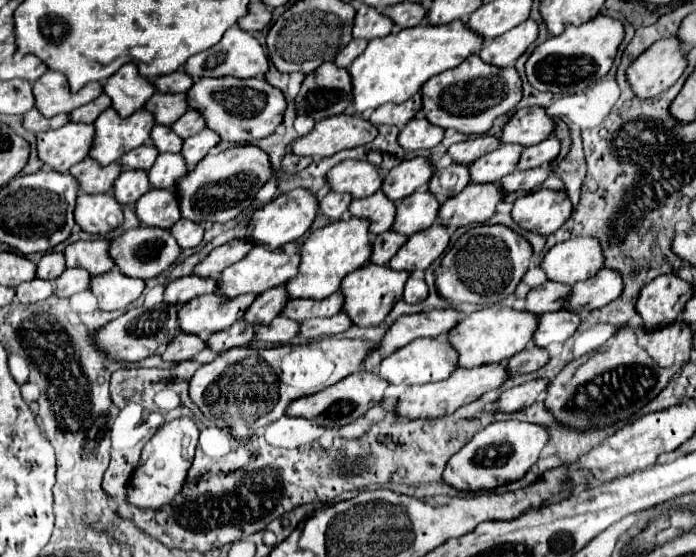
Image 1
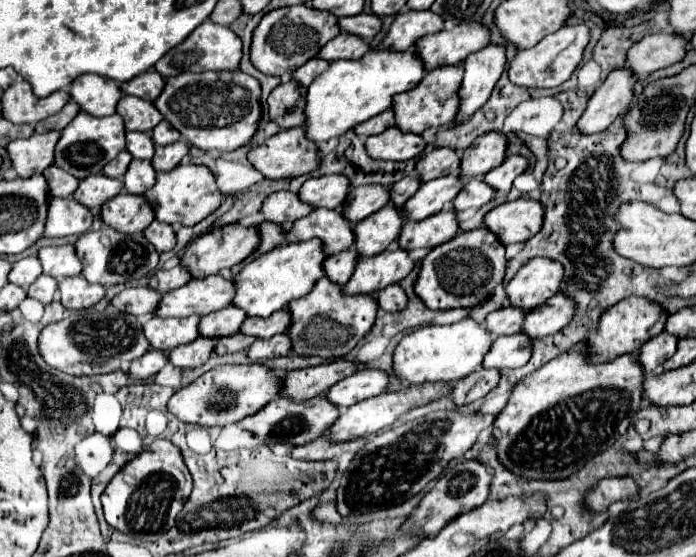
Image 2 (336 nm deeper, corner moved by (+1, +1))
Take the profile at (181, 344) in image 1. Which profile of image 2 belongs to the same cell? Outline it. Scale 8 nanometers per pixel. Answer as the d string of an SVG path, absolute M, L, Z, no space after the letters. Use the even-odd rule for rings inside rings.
M149 350L147 354L143 354L141 358L137 358L137 360L131 362L129 376L131 378L139 378L139 380L145 380L145 378L155 376L165 364L167 364L167 356L163 352Z

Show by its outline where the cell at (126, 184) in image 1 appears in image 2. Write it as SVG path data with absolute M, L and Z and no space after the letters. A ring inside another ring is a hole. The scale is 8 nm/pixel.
M93 174L79 182L79 188L73 192L73 200L87 208L101 208L103 202L111 200L121 190L123 190L121 180L111 180L103 174Z

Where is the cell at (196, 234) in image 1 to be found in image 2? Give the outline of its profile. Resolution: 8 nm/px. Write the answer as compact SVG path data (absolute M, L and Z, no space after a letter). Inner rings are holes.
M151 222L145 228L145 238L155 246L157 252L165 252L171 250L175 246L175 232L171 226L163 226L163 222Z

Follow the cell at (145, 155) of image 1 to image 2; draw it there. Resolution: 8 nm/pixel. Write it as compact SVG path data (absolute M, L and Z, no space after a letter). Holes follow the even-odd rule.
M123 150L115 160L111 160L109 164L105 164L105 168L103 168L101 172L103 172L105 176L109 176L109 178L121 180L121 178L123 178L123 174L127 172L129 162L131 162L131 154L127 154L127 152Z

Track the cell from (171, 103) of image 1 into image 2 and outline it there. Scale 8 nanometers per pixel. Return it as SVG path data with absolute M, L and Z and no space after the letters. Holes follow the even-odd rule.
M123 96L117 102L117 114L123 118L125 130L139 130L139 132L149 132L163 120L159 110L155 110L153 102L135 96Z

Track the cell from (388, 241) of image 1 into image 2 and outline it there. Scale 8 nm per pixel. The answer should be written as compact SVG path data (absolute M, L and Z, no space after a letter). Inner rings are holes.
M351 248L351 250L343 250L343 252L339 252L339 254L331 256L331 258L325 258L325 260L323 260L325 276L327 276L331 282L343 286L343 284L351 278L357 260L359 260L359 256L355 254L353 248Z

